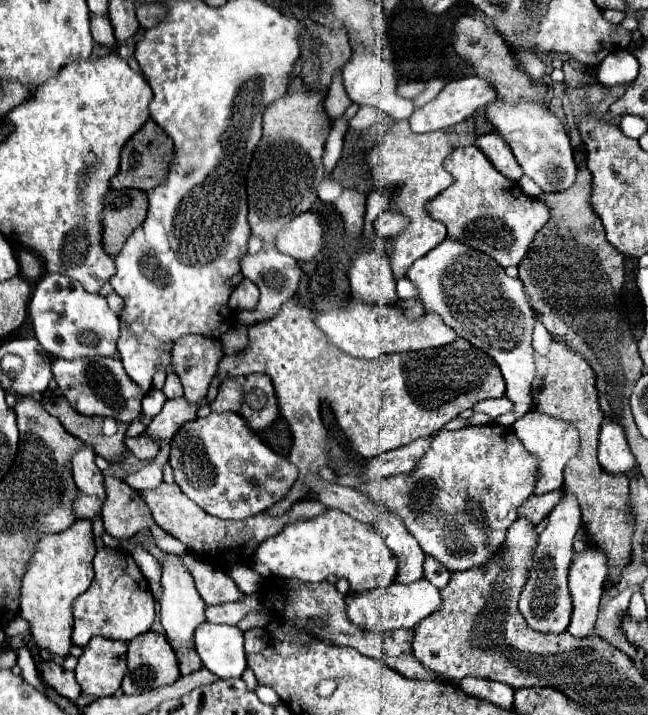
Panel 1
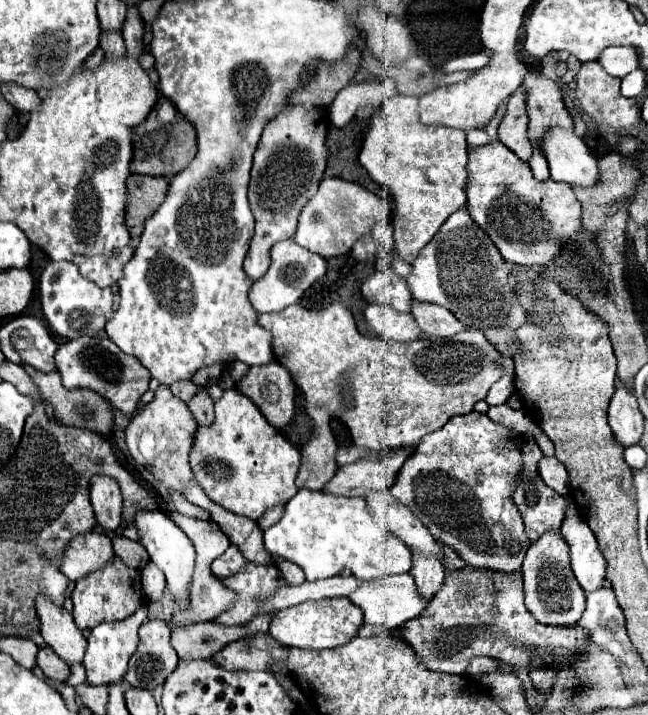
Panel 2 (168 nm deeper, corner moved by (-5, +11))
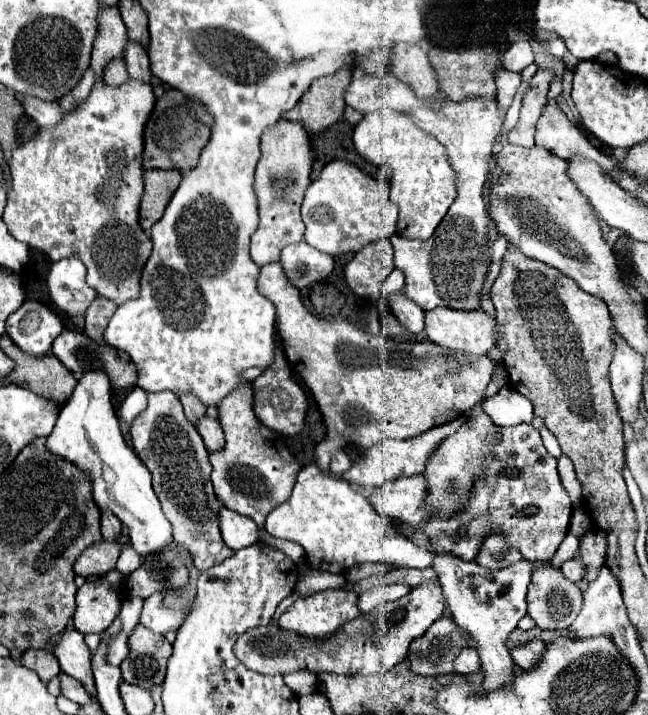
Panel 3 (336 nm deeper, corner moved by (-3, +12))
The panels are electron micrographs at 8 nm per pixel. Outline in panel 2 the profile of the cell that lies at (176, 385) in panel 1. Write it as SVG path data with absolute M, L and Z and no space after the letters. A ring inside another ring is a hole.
M176 381L176 383L170 385L170 391L172 391L176 397L180 397L182 401L188 403L188 401L192 399L192 395L198 391L198 385L192 383L192 381Z

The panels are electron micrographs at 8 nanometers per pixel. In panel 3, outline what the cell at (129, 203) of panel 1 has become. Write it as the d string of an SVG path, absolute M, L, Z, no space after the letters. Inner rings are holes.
M146 170L144 196L140 204L140 226L150 230L162 216L162 206L168 204L182 180L180 170Z

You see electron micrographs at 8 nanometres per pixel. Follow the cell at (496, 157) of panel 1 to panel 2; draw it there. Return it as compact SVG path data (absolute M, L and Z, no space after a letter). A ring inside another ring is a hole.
M518 89L508 101L506 115L498 127L498 139L508 149L512 149L522 161L528 161L532 155L532 145L526 135L526 127L528 127L528 117L524 109L524 91Z

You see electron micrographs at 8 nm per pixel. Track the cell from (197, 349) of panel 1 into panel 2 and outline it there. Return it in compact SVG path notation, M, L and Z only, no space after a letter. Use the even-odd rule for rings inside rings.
M200 387L200 391L190 399L188 403L194 419L198 421L198 425L210 425L214 419L214 401L208 395L206 387Z

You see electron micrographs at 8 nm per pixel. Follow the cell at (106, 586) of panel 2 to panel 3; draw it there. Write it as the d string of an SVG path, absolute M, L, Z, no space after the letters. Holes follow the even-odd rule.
M104 578L88 582L78 588L76 594L74 626L82 634L102 634L118 616L120 606L122 596L118 596L118 592L114 592Z

